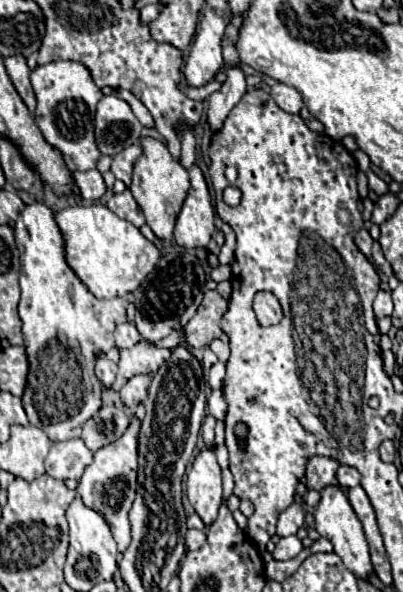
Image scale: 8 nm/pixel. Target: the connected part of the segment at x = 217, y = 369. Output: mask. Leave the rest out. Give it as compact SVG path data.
M216 362L210 368L210 388L212 390L220 390L222 382L224 382L224 376L226 376L226 366L222 362Z

